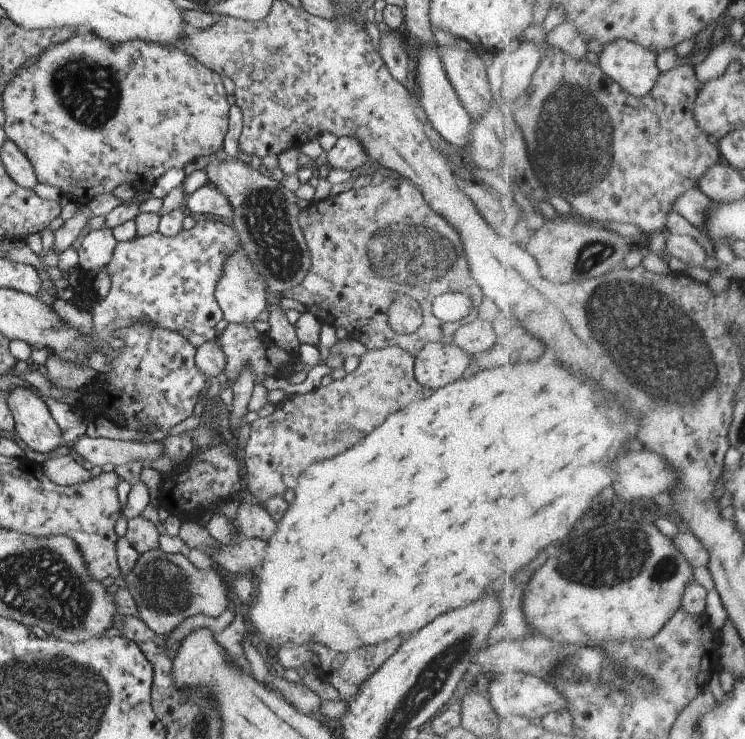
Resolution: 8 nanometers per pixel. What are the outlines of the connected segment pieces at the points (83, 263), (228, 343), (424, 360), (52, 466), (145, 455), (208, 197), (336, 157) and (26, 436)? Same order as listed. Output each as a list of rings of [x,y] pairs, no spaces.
[[[107,227],[101,228],[101,230],[88,230],[83,233],[84,238],[77,248],[77,265],[79,270],[81,270],[81,280],[77,282],[79,286],[76,289],[73,289],[74,293],[88,290],[87,295],[90,295],[88,283],[95,276],[97,272],[103,271],[103,268],[107,266],[107,262],[111,260],[111,252],[115,248],[116,241],[111,235],[111,229]]]
[[[251,322],[227,323],[226,327],[217,334],[216,339],[221,352],[225,357],[224,374],[231,386],[241,374],[243,368],[249,368],[253,374],[253,384],[261,384],[261,381],[277,372],[277,368],[285,362],[291,361],[295,356],[281,348],[277,348],[265,333],[257,332]]]
[[[427,343],[413,356],[413,376],[425,389],[437,390],[459,379],[469,364],[467,356],[457,345]]]
[[[69,455],[45,460],[41,466],[43,474],[51,482],[59,485],[67,486],[79,484],[79,482],[89,482],[89,478],[93,478],[89,470],[85,470]]]
[[[87,435],[79,436],[72,442],[73,450],[92,464],[92,466],[113,466],[128,462],[141,462],[142,468],[150,471],[155,458],[163,454],[161,441],[150,437],[148,442],[111,440],[106,438],[89,438]]]
[[[209,182],[186,195],[182,208],[191,214],[209,214],[221,218],[229,218],[232,215],[227,198]]]
[[[338,138],[329,151],[326,152],[326,161],[322,170],[355,170],[369,166],[369,158],[361,144],[355,138]]]
[[[11,386],[5,400],[12,416],[14,433],[27,448],[49,454],[51,450],[64,445],[59,427],[38,395],[28,388]]]

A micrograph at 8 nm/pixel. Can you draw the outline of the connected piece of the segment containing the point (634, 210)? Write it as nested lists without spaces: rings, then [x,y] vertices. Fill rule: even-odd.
[[[547,45],[547,50],[538,58],[527,60],[522,65],[523,70],[527,75],[533,77],[529,87],[521,94],[521,98],[517,98],[516,119],[520,124],[523,135],[526,137],[528,143],[528,153],[532,165],[535,169],[535,174],[543,181],[543,186],[547,190],[547,194],[555,197],[562,196],[562,198],[570,203],[570,206],[575,215],[579,218],[591,222],[598,222],[599,224],[606,222],[615,222],[621,224],[634,224],[639,231],[647,236],[652,236],[657,231],[665,231],[667,226],[667,216],[669,212],[675,211],[675,202],[677,198],[681,198],[687,190],[698,186],[699,178],[715,164],[721,160],[720,148],[717,148],[705,130],[701,130],[701,126],[695,120],[695,104],[699,96],[700,90],[703,88],[697,74],[695,74],[695,67],[693,65],[683,64],[662,72],[659,76],[657,86],[647,94],[647,96],[637,97],[630,92],[623,90],[623,87],[602,71],[602,68],[595,64],[595,62],[588,62],[588,60],[577,61],[571,57],[567,52],[562,52],[557,47]]]

